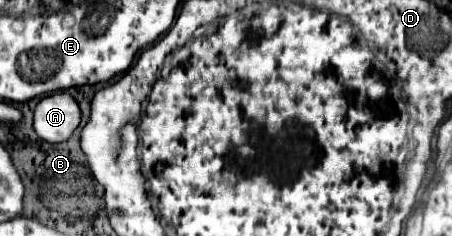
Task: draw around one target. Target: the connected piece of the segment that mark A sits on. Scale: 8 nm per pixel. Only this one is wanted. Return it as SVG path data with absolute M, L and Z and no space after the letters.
M55 92L39 100L33 116L33 130L45 142L67 140L81 122L81 110L67 92Z

